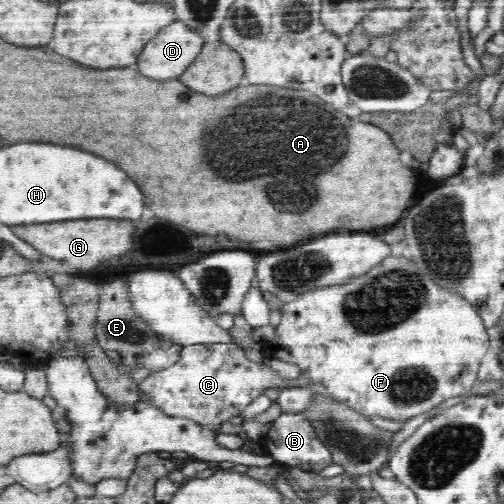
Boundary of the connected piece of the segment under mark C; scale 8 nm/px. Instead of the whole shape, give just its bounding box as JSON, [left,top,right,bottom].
[138,344,311,434]

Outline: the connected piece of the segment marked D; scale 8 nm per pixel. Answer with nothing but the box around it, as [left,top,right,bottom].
[138,21,206,80]

